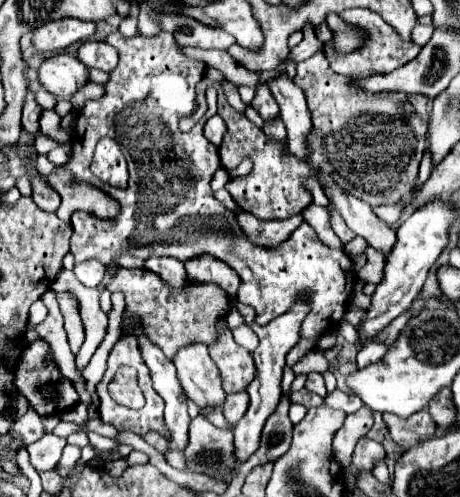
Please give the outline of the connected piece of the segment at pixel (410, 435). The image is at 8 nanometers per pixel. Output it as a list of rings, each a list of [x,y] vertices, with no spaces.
[[[427,410],[415,412],[415,416],[399,418],[391,414],[383,414],[383,420],[389,428],[389,434],[399,444],[415,444],[419,436],[431,436],[431,432],[437,428],[437,424],[431,420],[431,414]]]

